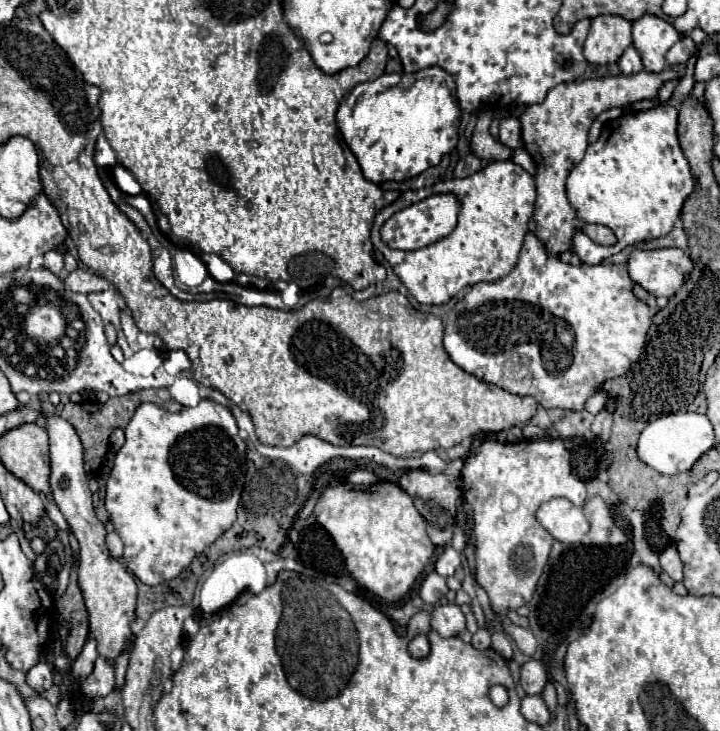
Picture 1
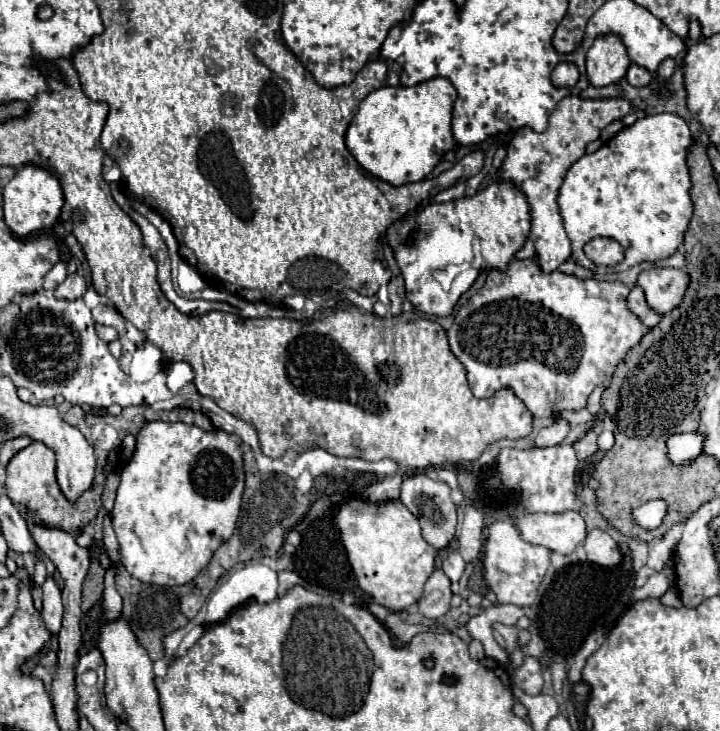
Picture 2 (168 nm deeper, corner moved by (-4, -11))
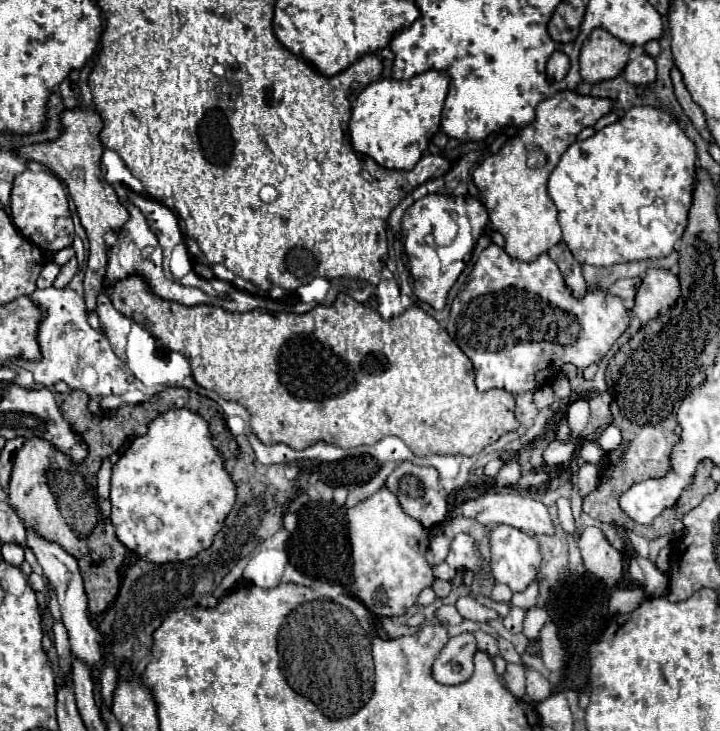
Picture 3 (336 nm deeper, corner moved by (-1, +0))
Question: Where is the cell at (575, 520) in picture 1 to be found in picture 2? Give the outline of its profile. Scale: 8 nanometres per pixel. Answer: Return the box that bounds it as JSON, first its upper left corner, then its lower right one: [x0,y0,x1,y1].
[519,512,587,554]

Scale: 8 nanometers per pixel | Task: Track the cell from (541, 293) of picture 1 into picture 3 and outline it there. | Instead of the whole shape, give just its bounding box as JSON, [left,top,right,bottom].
[446,243,630,393]

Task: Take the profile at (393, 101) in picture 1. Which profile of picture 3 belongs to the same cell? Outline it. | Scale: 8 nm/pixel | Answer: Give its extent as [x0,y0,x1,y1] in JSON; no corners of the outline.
[350,71,448,169]

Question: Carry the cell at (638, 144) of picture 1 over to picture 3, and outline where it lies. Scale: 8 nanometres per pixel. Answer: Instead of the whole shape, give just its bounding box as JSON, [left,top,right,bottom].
[548,107,698,267]

